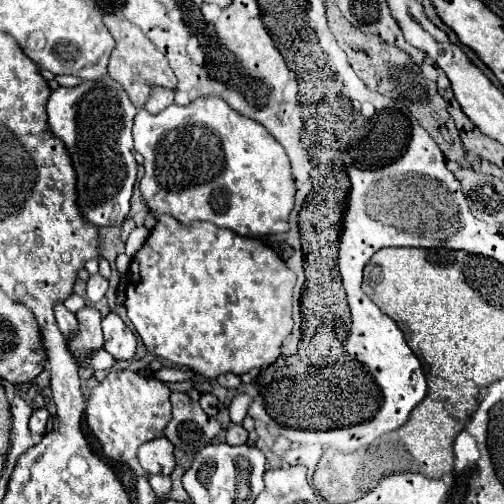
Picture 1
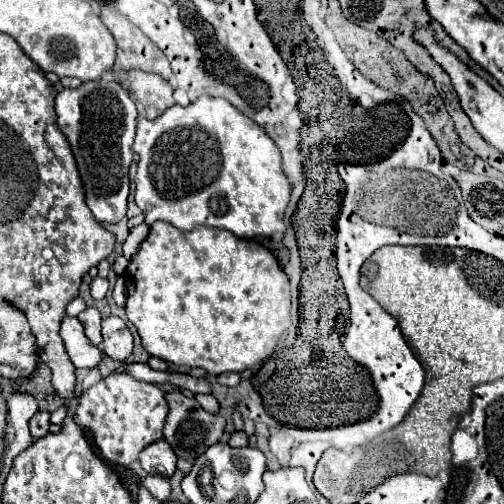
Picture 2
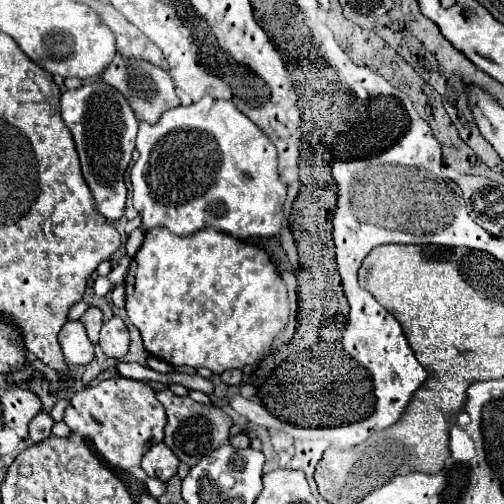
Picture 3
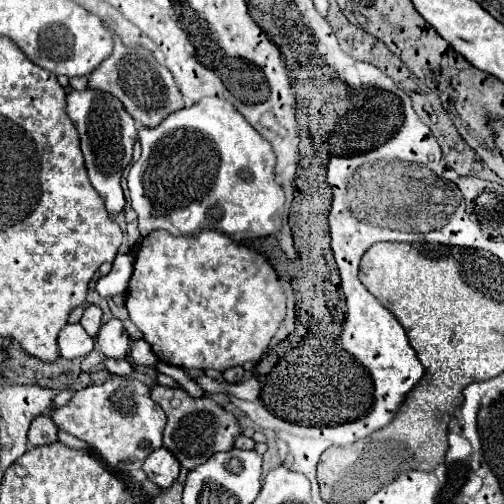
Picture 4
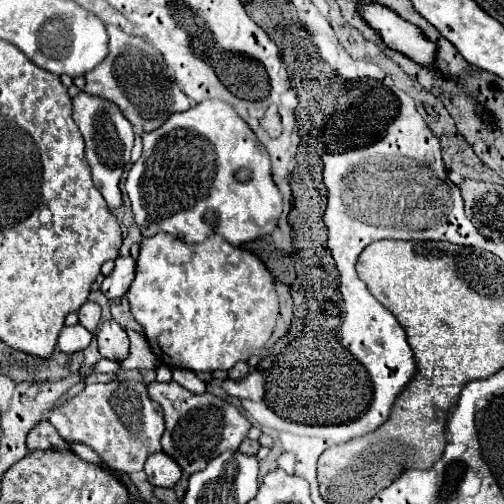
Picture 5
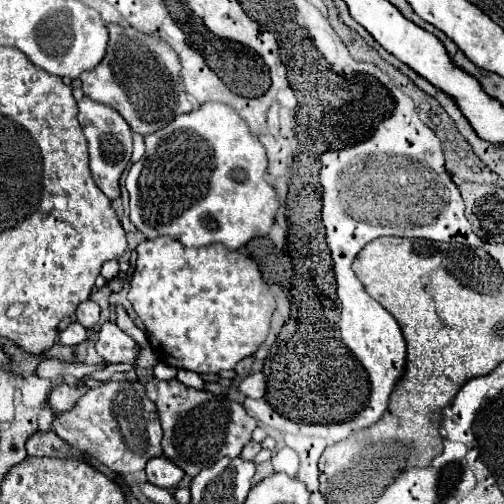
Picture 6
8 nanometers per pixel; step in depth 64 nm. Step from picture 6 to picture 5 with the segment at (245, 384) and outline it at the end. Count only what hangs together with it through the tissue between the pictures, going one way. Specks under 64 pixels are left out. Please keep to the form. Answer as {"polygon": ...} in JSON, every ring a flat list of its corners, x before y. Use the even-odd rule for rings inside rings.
{"polygon":[[256,370,252,374,248,374,244,380,240,382,232,382,232,380,224,380,222,388,230,394,236,396,240,400,248,398,248,400,262,400,264,398,264,376]]}

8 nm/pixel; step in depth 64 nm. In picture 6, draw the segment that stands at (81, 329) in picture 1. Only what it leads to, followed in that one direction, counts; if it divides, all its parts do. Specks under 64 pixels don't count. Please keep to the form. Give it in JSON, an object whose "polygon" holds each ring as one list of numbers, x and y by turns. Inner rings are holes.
{"polygon":[[86,300,78,306,76,318,84,328,94,328,98,324,98,318,100,318,100,306,94,300]]}

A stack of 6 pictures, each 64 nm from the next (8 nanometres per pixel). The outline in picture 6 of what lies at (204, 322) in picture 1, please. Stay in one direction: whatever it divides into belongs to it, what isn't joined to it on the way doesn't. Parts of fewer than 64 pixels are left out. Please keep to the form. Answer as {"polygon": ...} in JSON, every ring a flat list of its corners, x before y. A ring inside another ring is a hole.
{"polygon":[[168,236,144,240,136,252,138,260,130,280,128,300,142,320,148,342,160,362,198,374,218,374,220,370,232,370,242,358,252,356,264,344,276,302,258,264,250,256,228,250,222,244,188,248]]}

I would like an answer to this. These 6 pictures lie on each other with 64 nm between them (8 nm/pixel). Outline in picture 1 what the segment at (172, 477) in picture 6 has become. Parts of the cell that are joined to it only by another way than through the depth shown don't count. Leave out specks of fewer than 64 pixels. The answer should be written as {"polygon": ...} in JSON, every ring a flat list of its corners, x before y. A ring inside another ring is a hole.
{"polygon":[[156,438,140,446,138,460,148,474,172,474,176,462,172,444,166,438]]}

